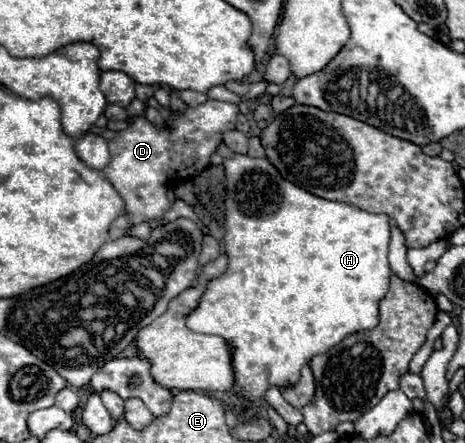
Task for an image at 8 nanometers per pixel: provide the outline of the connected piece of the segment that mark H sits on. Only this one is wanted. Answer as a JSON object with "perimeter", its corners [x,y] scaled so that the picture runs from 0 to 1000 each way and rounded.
{"perimeter":[[[505,348],[492,361],[480,361],[484,397],[488,397],[488,451],[484,451],[484,564],[488,564],[488,614],[445,641],[445,655],[424,691],[402,718],[402,740],[415,749],[437,754],[467,754],[475,763],[488,763],[501,781],[501,826],[505,826],[505,867],[523,898],[531,898],[535,916],[527,926],[527,939],[540,944],[553,935],[553,921],[570,894],[570,880],[578,871],[630,871],[643,858],[643,835],[652,822],[660,822],[673,804],[699,799],[708,786],[725,781],[742,758],[798,745],[815,731],[815,682],[828,673],[837,655],[837,542],[841,542],[841,515],[837,515],[837,488],[828,483],[794,483],[768,465],[742,460],[742,456],[712,456],[690,451],[686,442],[673,442],[669,433],[656,433],[652,424],[639,424],[634,415],[622,415],[587,370],[578,370],[574,357],[540,357],[527,348]]]}

